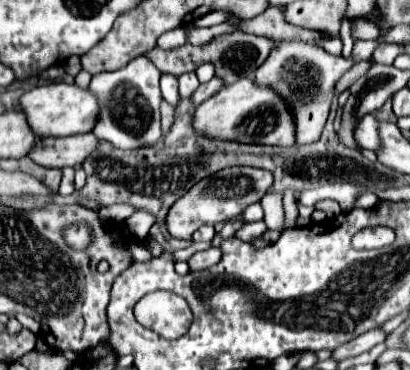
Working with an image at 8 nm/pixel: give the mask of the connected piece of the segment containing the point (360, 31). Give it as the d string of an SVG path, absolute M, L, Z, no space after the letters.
M367 19L367 21L355 23L353 37L355 39L377 39L379 37L379 29L375 27L375 23L369 23L369 19Z

